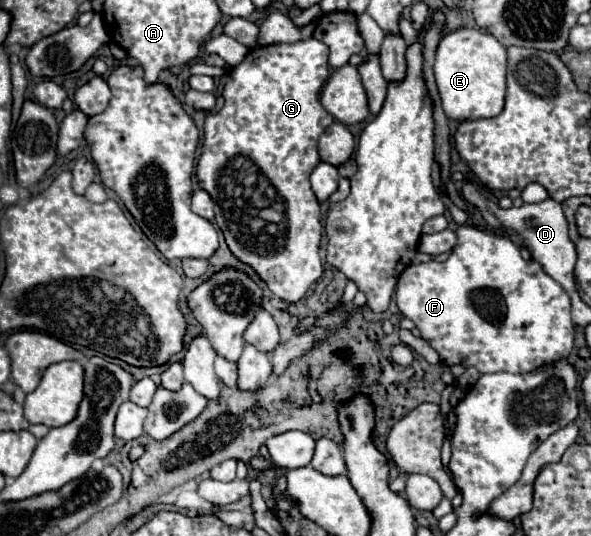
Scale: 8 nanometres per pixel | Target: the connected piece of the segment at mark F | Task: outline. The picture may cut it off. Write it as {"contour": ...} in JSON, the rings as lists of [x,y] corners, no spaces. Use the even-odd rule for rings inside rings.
{"contour":[[[461,225],[457,229],[457,245],[447,261],[409,265],[399,277],[395,301],[399,311],[415,323],[421,337],[439,353],[439,361],[447,367],[475,367],[479,373],[529,373],[567,359],[573,347],[575,325],[571,321],[571,303],[561,285],[535,259],[525,261],[509,237],[489,235],[475,227]]]}

